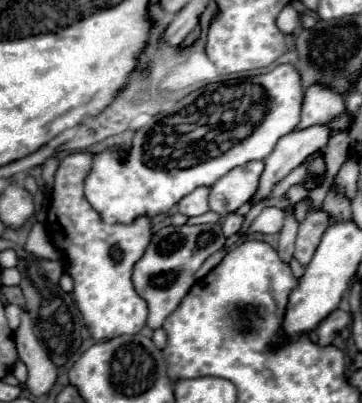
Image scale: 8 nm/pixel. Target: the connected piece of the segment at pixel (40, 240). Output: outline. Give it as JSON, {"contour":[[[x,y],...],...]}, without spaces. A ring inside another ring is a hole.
{"contour":[[[33,224],[31,232],[29,232],[29,238],[27,238],[27,244],[25,244],[25,250],[37,258],[49,258],[49,260],[57,260],[61,258],[59,252],[49,244],[47,240],[47,234],[45,234],[45,226],[43,224]]]}

